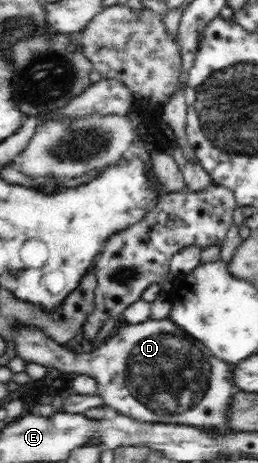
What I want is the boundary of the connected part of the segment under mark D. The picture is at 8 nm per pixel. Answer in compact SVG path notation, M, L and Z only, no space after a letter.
M169 317L129 324L119 321L113 334L99 347L86 353L75 353L66 346L56 343L52 338L37 330L36 327L23 326L17 336L17 356L26 362L37 362L58 369L63 375L85 374L96 380L98 394L103 404L113 414L127 415L140 422L191 425L200 429L233 432L228 426L228 406L231 396L239 391L232 382L233 366L207 352L207 347L199 340L177 327Z

